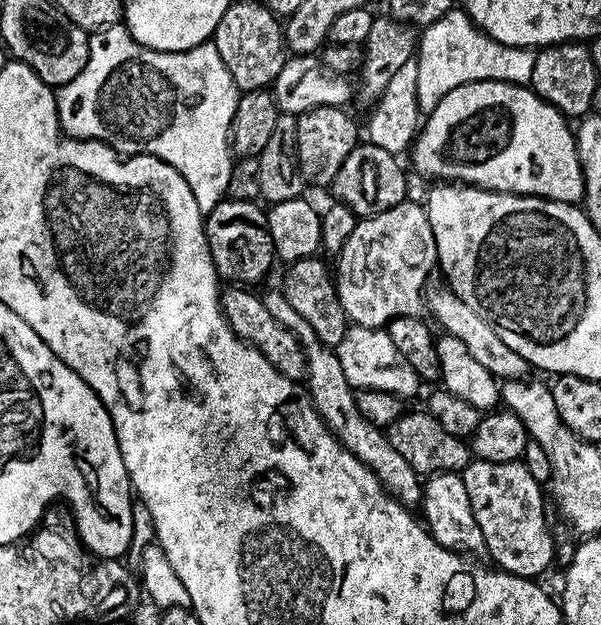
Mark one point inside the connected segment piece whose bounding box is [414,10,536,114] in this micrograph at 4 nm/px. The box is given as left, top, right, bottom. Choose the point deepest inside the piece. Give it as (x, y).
(451, 52)

